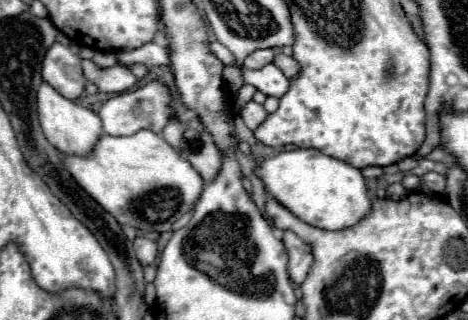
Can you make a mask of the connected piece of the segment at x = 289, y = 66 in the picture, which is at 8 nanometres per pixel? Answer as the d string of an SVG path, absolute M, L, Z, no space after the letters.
M275 49L275 59L273 59L273 63L275 63L275 65L285 73L285 77L289 77L289 79L299 73L299 65L295 63L295 59L283 55L283 53L277 51L277 49Z

